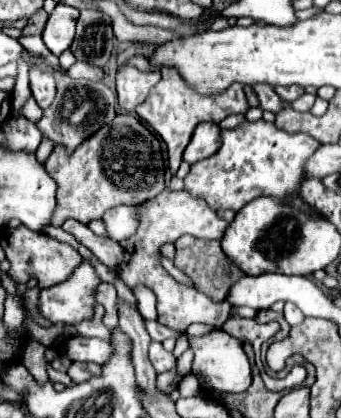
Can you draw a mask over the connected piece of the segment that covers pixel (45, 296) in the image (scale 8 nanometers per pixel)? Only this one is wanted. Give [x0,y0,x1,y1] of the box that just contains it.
[38,259,100,323]

